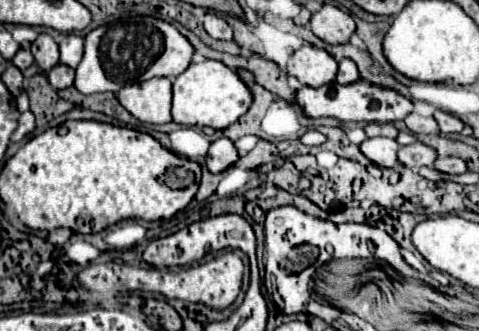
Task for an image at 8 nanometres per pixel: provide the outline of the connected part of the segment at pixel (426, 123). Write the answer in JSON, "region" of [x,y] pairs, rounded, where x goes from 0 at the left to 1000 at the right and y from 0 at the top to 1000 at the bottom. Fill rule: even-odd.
{"region":[[[858,341],[854,353],[846,353],[846,378],[862,402],[916,402],[912,366],[904,353],[879,353],[871,341]]]}

